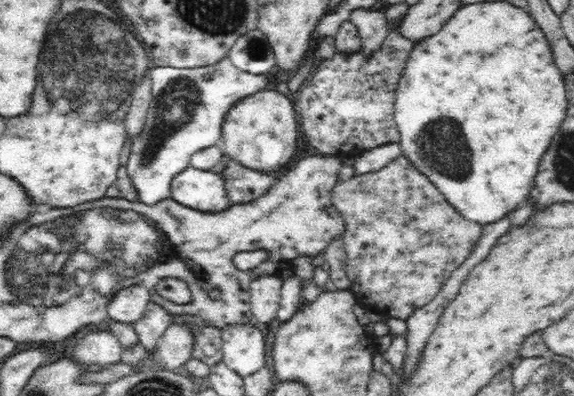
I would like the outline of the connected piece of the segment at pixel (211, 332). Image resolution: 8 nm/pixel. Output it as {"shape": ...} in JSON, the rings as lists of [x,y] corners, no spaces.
{"shape":[[[207,325],[199,330],[192,328],[192,334],[194,334],[192,357],[200,359],[208,366],[213,366],[223,361],[221,329]]]}

